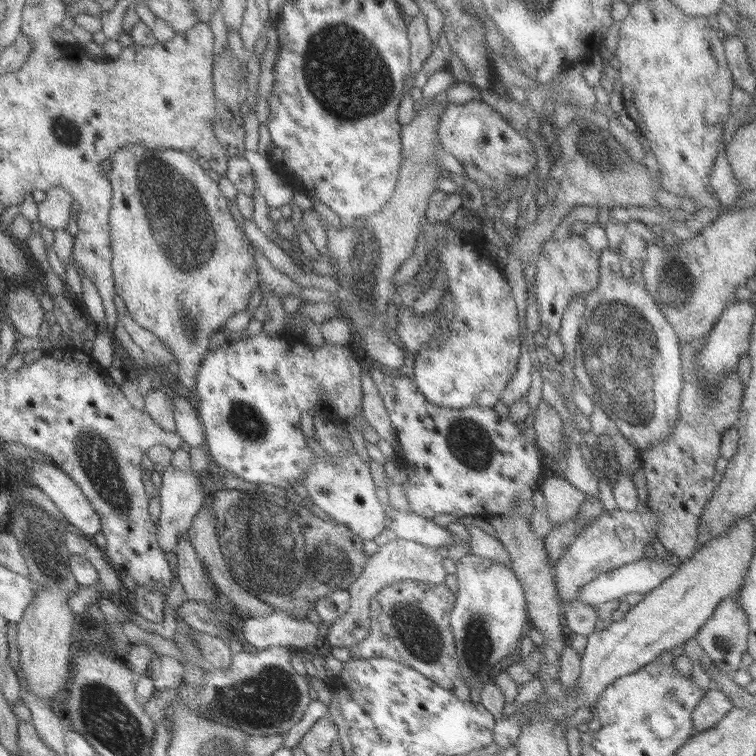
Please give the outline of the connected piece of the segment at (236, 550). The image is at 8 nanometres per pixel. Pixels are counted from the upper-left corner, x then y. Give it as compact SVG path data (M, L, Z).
M233 485L218 490L208 506L216 518L218 545L224 564L232 579L248 594L265 602L273 611L283 612L295 620L305 620L319 598L331 592L347 591L349 584L359 577L367 555L362 551L362 539L346 526L313 515L298 500L275 495L252 496L249 490L235 490Z

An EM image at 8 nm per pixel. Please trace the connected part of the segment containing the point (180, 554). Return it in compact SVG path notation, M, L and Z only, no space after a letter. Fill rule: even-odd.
M180 536L175 547L176 580L188 601L214 605L216 591L208 581L204 567L197 560L187 537Z

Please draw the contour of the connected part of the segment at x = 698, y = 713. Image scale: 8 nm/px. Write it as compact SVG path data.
M707 689L703 694L691 714L692 734L715 727L733 708L733 704L721 691Z

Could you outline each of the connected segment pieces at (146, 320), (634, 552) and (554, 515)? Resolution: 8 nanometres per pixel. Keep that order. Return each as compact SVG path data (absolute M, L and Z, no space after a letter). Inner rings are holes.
M139 145L133 147L121 147L117 149L109 158L110 170L105 173L105 178L108 179L111 185L111 206L108 214L108 238L110 244L110 267L112 272L113 286L115 294L123 300L126 308L126 313L135 321L141 328L150 332L160 343L171 353L173 362L175 362L176 382L183 386L187 392L193 392L195 386L195 373L199 363L202 361L204 354L212 348L209 345L209 338L213 336L217 330L224 328L225 321L235 314L241 312L249 302L256 284L258 284L258 274L256 272L256 264L251 249L251 244L242 230L231 217L229 211L228 200L221 195L217 189L217 183L212 181L207 172L203 171L196 160L193 160L187 153L168 150L151 151Z
M649 508L639 512L613 509L604 511L585 525L571 544L567 545L559 561L552 568L553 584L557 590L559 606L575 601L579 586L587 584L595 576L644 558L645 549L643 548L648 544L651 545L651 538L656 536L656 522L658 518Z
M559 476L543 478L539 491L543 497L545 514L552 527L576 516L579 504L585 500L586 495Z

